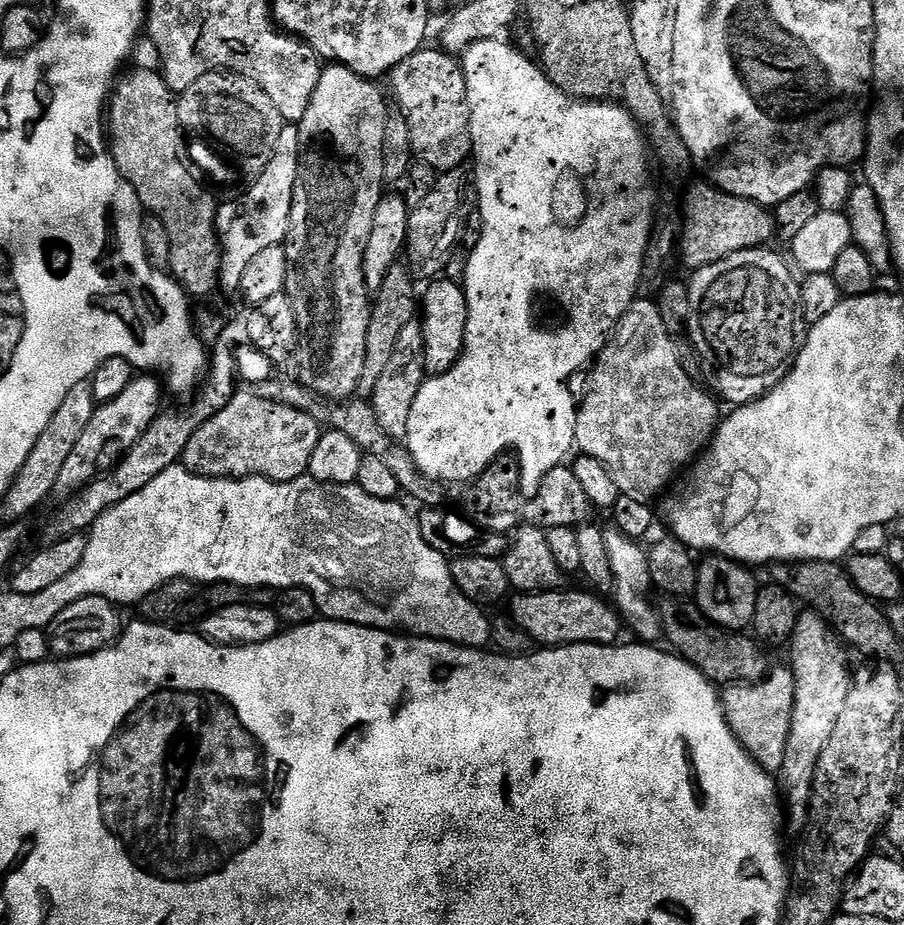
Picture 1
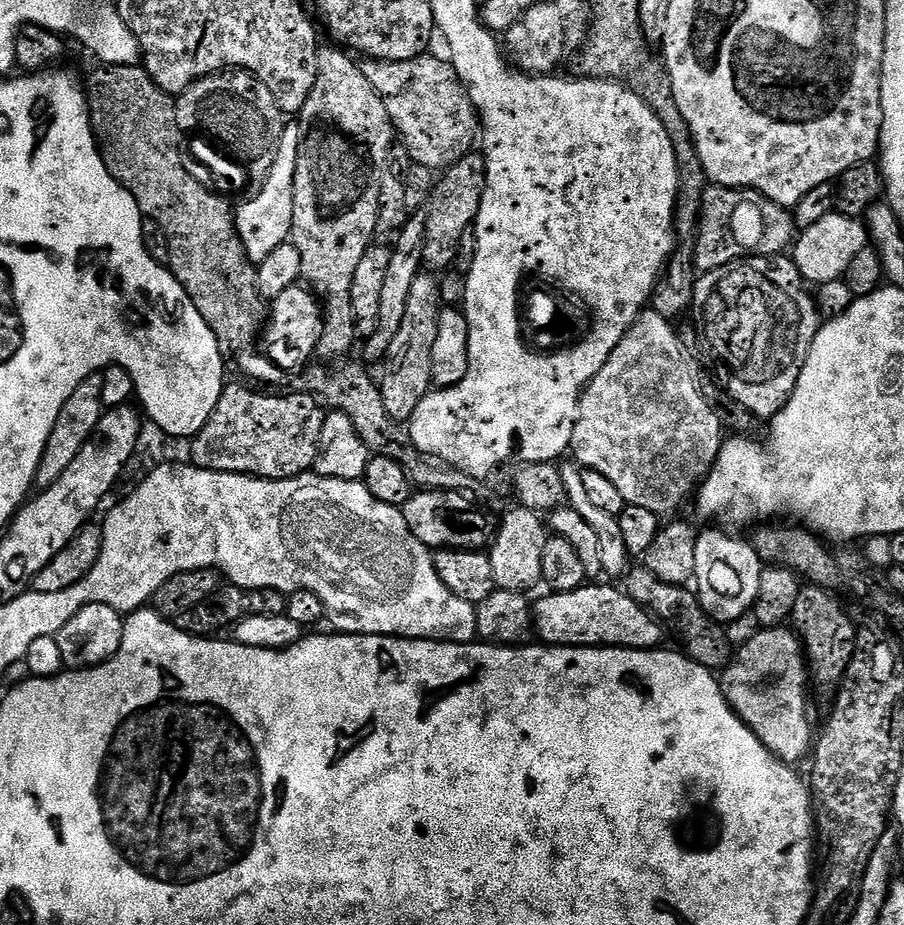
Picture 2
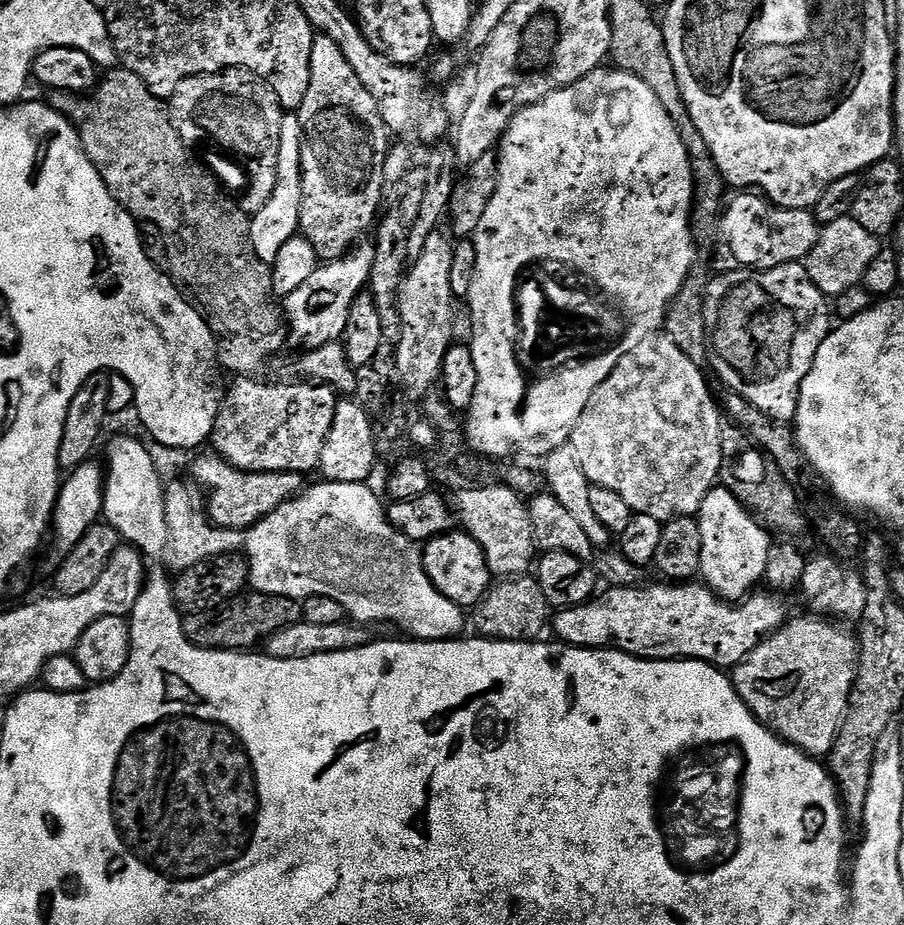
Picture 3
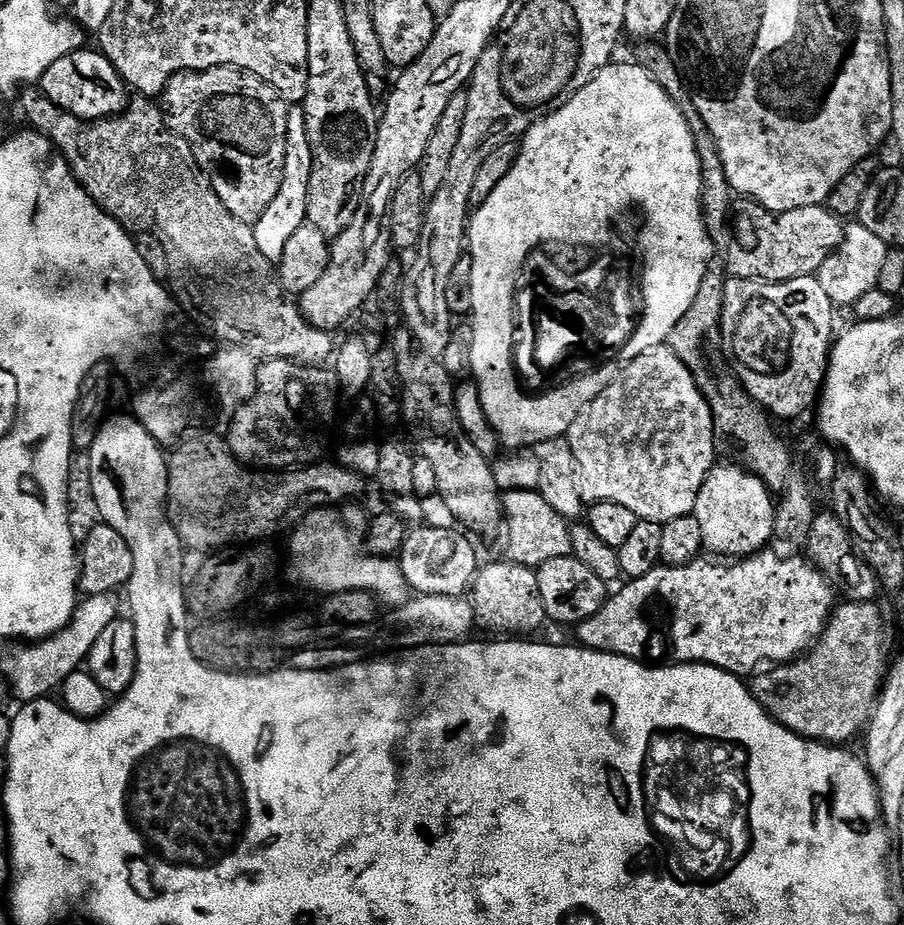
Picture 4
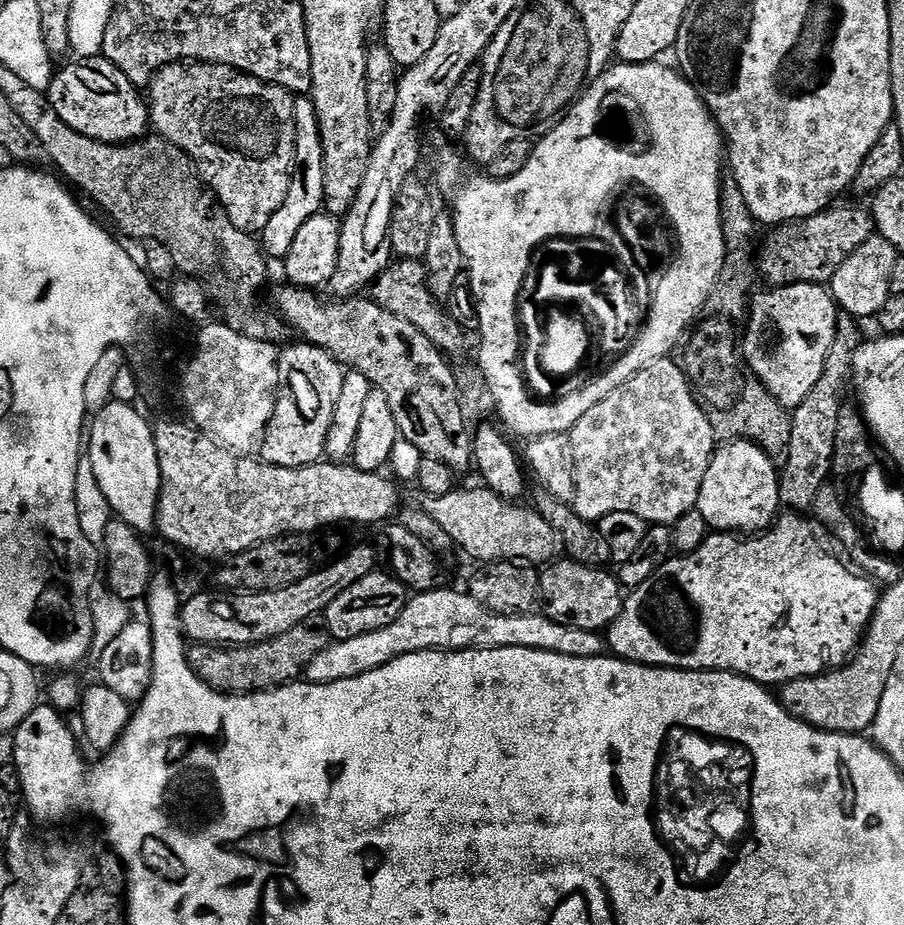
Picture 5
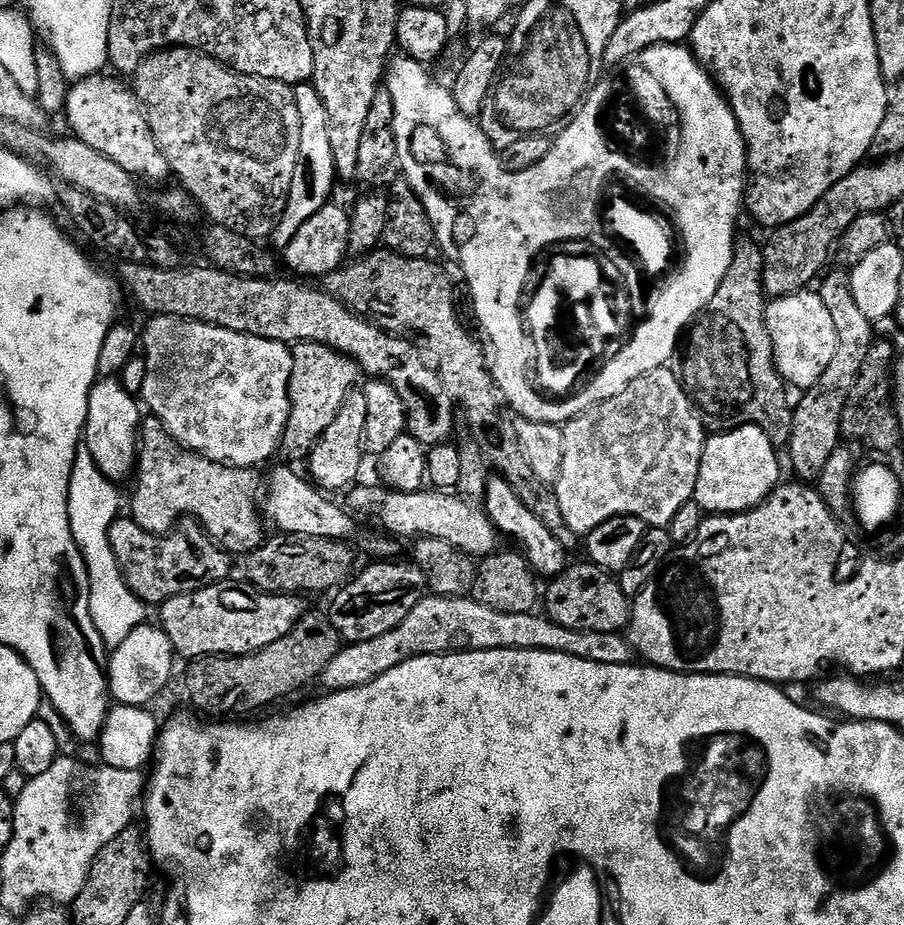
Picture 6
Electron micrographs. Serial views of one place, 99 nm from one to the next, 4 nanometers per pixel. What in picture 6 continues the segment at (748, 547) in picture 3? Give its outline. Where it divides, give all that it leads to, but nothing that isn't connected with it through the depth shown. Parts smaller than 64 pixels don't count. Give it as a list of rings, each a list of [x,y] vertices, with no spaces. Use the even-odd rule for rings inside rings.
[[[753,424],[732,426],[721,432],[721,436],[709,435],[705,439],[694,499],[708,514],[751,512],[781,483],[778,450]]]

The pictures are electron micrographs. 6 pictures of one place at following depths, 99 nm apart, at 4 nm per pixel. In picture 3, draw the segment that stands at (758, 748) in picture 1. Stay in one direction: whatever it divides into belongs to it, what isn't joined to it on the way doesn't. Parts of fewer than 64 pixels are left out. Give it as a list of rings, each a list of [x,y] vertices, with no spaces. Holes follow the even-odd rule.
[[[807,615],[797,620],[789,619],[781,628],[764,637],[764,641],[742,663],[731,669],[730,679],[734,690],[758,722],[762,722],[785,744],[792,744],[807,756],[824,758],[832,751],[836,735],[848,714],[848,700],[860,665],[860,645],[857,633],[848,629],[851,627],[831,618]]]

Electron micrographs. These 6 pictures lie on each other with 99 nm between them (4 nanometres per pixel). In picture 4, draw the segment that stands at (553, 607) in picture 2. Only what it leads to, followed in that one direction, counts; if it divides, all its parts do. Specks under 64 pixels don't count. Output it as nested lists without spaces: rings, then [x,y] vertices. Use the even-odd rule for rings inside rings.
[[[765,550],[731,562],[704,559],[691,560],[686,566],[661,566],[650,570],[646,578],[628,580],[617,596],[616,593],[609,595],[594,618],[586,618],[586,622],[575,625],[574,632],[580,639],[577,641],[596,652],[618,654],[631,660],[712,664],[723,672],[744,678],[747,672],[755,673],[769,662],[791,662],[797,656],[803,656],[820,639],[838,604],[834,585],[803,555],[787,556]]]

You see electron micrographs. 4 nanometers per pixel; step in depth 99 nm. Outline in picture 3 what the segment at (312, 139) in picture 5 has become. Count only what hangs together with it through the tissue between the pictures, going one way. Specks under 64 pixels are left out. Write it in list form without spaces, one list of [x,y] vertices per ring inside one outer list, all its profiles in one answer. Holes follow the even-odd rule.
[[[296,114],[285,115],[282,122],[282,138],[278,142],[278,182],[274,186],[274,194],[270,194],[270,202],[262,206],[251,217],[250,238],[254,242],[254,250],[262,262],[271,266],[282,251],[282,246],[290,242],[292,236],[300,231],[300,207],[302,206],[302,130],[300,117]]]

